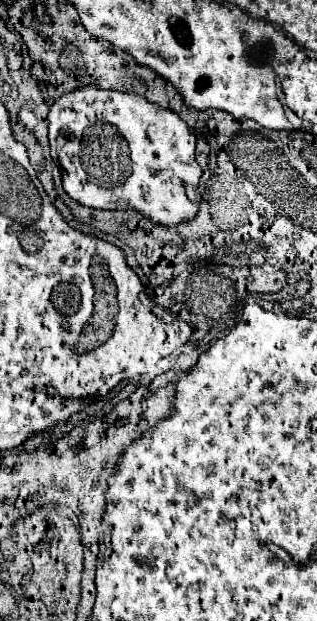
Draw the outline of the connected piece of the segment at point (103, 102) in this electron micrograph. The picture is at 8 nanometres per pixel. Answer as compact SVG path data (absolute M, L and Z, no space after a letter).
M90 84L62 94L50 106L48 122L50 150L52 156L60 160L64 170L62 186L76 202L102 210L136 210L164 226L174 226L196 216L200 202L198 196L196 200L190 196L190 192L198 188L198 180L202 176L202 170L194 158L196 132L188 128L188 124L180 120L178 114L166 108L162 110L158 104L150 104L138 94L102 90Z

